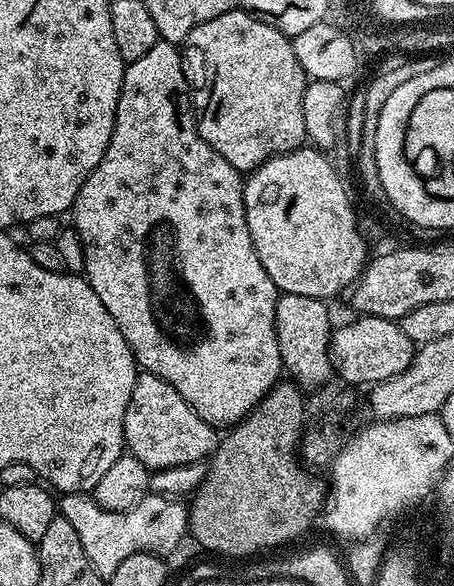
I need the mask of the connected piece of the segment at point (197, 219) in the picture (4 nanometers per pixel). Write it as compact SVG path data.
M158 39L157 44L151 46L147 54L143 54L143 58L135 58L126 63L111 142L99 166L95 166L87 182L83 182L71 209L72 216L71 227L77 231L83 242L83 275L88 280L91 290L99 294L99 302L103 302L103 306L107 306L107 311L111 313L111 318L115 318L123 338L127 338L129 349L137 360L138 369L155 374L163 378L163 382L175 386L177 393L193 407L195 414L199 414L199 418L203 418L218 430L228 429L244 420L253 411L254 406L277 387L283 376L279 338L275 330L275 306L279 289L275 282L271 282L267 270L263 270L263 262L259 262L259 254L255 254L253 249L251 230L247 230L242 173L233 168L231 162L227 162L227 158L217 153L197 132L193 102L181 65L178 45Z

